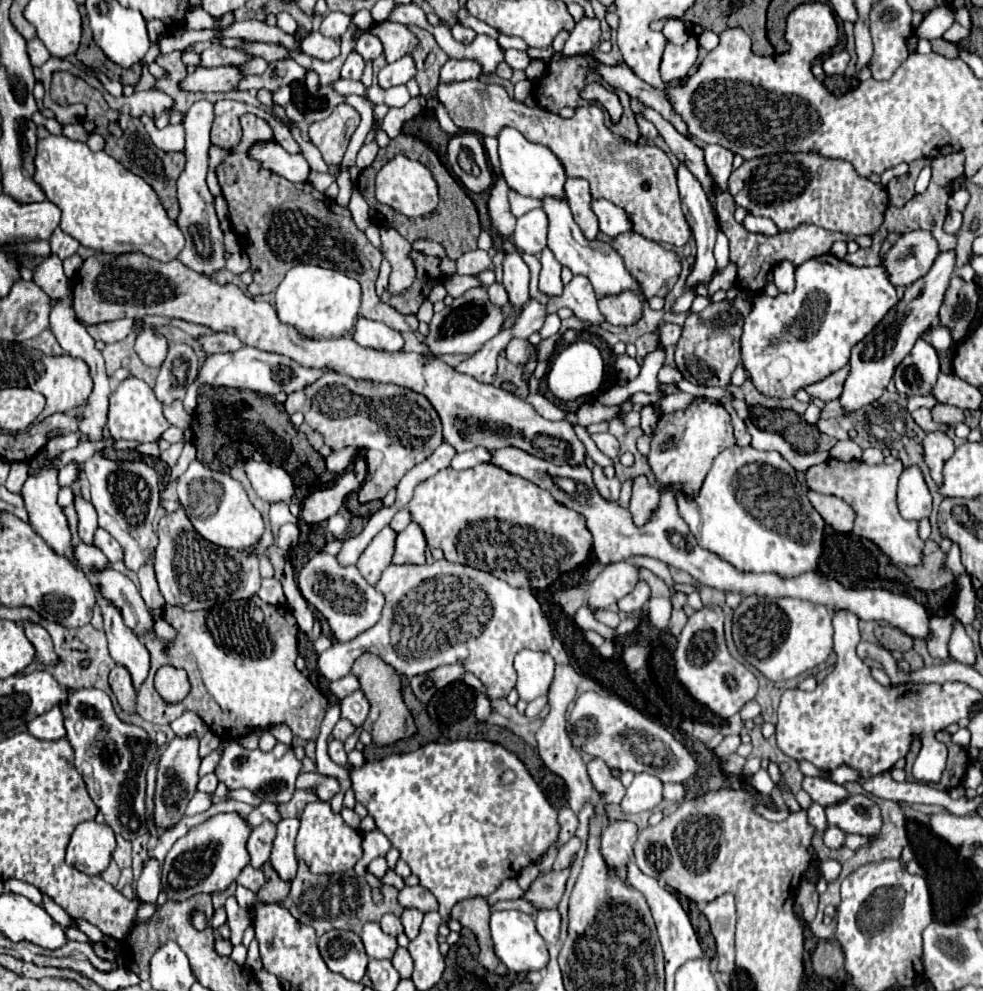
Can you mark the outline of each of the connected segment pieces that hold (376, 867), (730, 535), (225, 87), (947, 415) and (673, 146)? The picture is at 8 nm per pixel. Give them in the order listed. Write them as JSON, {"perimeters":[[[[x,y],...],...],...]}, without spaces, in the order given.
{"perimeters":[[[[378,857],[371,861],[368,865],[368,870],[378,879],[382,878],[388,870],[388,865],[385,857]]],[[[752,446],[726,448],[714,458],[712,470],[708,472],[696,500],[686,500],[682,494],[678,494],[678,510],[684,522],[690,526],[690,532],[696,536],[698,544],[740,572],[768,572],[780,578],[794,578],[816,570],[820,564],[824,520],[810,504],[806,488],[796,478],[796,470],[778,452],[756,450]]],[[[198,66],[194,74],[188,74],[180,88],[184,92],[230,92],[234,84],[244,78],[236,66],[220,66],[220,68],[202,68]]],[[[938,404],[932,408],[932,418],[938,424],[948,424],[948,426],[956,426],[958,422],[964,422],[964,412],[956,406],[948,406],[948,404]]],[[[642,108],[642,114],[644,114],[644,118],[648,118],[648,122],[652,122],[658,128],[658,132],[664,138],[664,142],[670,146],[670,150],[678,156],[678,160],[684,166],[688,166],[688,170],[700,180],[700,184],[704,186],[704,190],[710,196],[710,192],[712,192],[712,178],[710,178],[710,174],[706,170],[702,148],[698,148],[690,138],[678,134],[676,128],[670,122],[666,122],[660,114],[656,114],[656,110]]]]}

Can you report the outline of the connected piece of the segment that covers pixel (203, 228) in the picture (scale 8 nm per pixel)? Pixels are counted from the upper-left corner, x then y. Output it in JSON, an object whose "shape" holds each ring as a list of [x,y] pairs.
{"shape":[[[198,100],[190,106],[184,128],[186,128],[186,166],[184,172],[178,178],[178,202],[180,202],[180,216],[176,224],[180,226],[186,246],[178,254],[178,260],[186,264],[188,268],[200,272],[200,274],[212,274],[214,270],[224,268],[224,246],[222,246],[222,230],[220,222],[214,212],[214,196],[210,194],[206,186],[206,174],[208,174],[208,150],[210,150],[210,126],[214,118],[214,104],[208,100]]]}

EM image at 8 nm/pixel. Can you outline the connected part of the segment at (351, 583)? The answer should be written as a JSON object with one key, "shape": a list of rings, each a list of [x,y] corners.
{"shape":[[[316,554],[300,572],[298,588],[302,596],[328,620],[338,642],[348,642],[372,628],[380,620],[384,596],[370,586],[356,566],[340,566],[330,554]]]}

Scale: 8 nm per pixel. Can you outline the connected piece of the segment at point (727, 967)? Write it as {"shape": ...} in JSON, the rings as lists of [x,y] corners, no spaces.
{"shape":[[[724,894],[718,900],[710,902],[704,908],[704,916],[710,922],[712,934],[716,938],[716,948],[718,948],[718,970],[720,972],[734,972],[734,926],[736,926],[736,906],[734,906],[734,896]]]}

